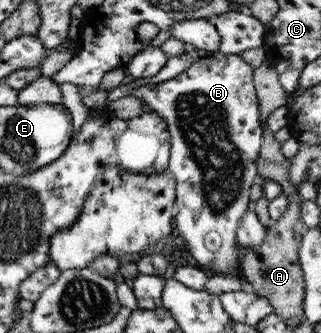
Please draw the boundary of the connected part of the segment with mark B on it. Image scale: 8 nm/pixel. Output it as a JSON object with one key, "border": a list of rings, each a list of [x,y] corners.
{"border":[[[214,52],[204,56],[182,73],[156,84],[131,89],[128,95],[148,105],[166,124],[170,147],[167,169],[176,183],[173,220],[196,265],[210,275],[238,274],[236,226],[244,210],[252,205],[250,185],[257,176],[256,158],[261,146],[261,123],[253,85],[253,69],[239,55]]]}

